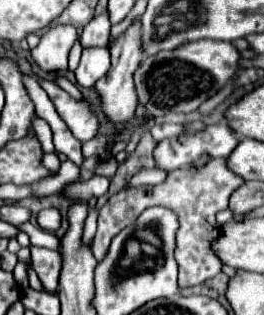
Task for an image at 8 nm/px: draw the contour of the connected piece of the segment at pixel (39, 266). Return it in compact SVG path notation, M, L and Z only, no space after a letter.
M29 245L31 251L31 263L33 269L37 271L43 287L53 293L59 285L59 271L61 271L61 255L57 251L51 249L43 249L43 247L35 247Z

